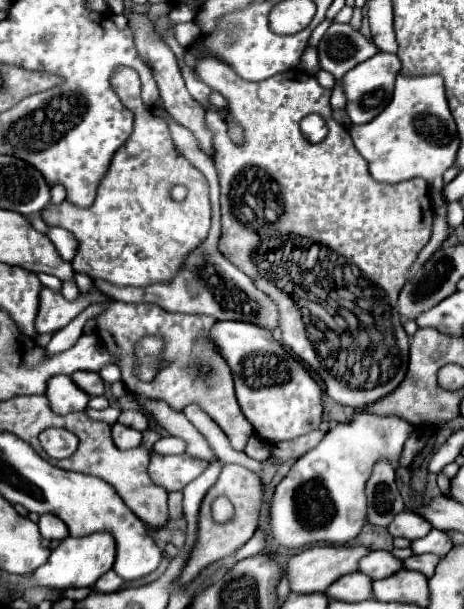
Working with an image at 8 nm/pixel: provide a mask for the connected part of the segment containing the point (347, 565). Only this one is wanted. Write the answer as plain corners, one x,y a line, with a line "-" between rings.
323,545
323,547
309,547
297,555
293,555
287,563
285,575
289,577
289,589
291,593
323,593
333,581
343,577
345,573
357,571
357,563
363,555
367,555
369,549
365,547
333,547
333,545

